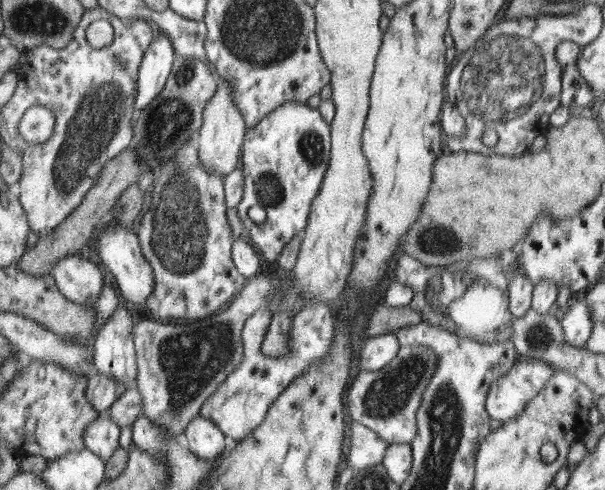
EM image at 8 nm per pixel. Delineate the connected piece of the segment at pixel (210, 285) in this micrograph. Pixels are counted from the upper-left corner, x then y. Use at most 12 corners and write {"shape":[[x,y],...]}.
{"shape":[[195,138],[155,170],[137,236],[163,323],[212,316],[248,282],[224,176]]}

